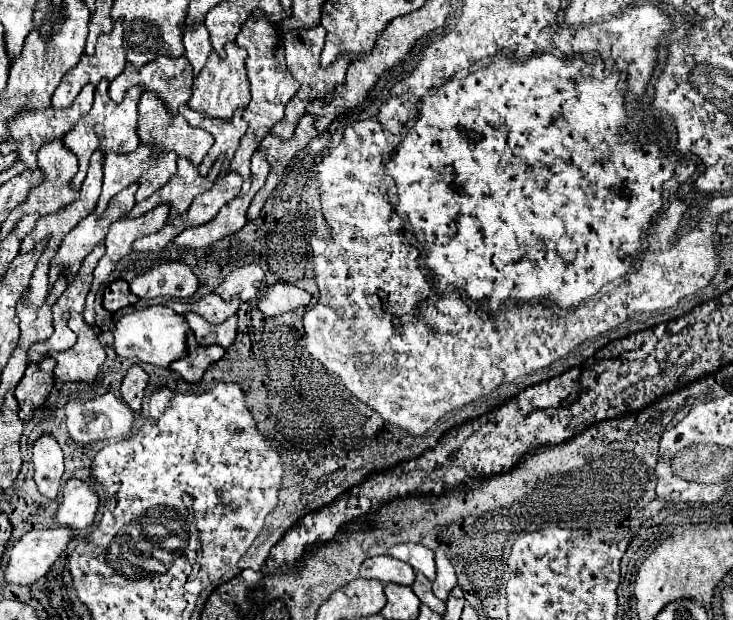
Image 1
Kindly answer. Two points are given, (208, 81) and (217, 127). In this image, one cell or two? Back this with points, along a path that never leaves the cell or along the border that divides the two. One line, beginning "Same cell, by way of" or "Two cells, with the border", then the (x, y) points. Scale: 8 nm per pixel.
Two cells, with the border (188, 103), (192, 110), (205, 112), (208, 116), (223, 119), (233, 118), (238, 108), (244, 108)

